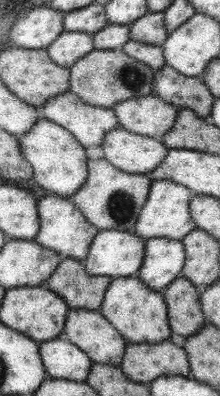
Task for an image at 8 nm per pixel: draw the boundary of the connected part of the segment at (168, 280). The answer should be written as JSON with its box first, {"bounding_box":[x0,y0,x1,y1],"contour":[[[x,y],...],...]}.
{"bounding_box":[137,237,184,291],"contour":[[[166,237],[144,240],[144,257],[137,277],[153,291],[167,288],[179,277],[184,265],[184,247],[181,241]]]}

